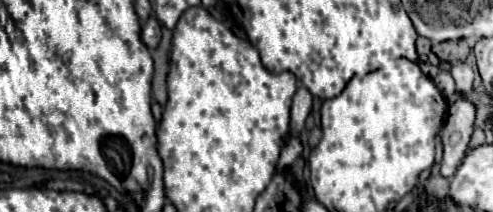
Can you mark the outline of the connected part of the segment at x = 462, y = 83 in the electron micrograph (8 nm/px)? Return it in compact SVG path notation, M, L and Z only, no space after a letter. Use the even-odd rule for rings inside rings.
M455 63L451 67L451 77L455 79L455 91L461 93L463 97L467 97L473 89L473 79L475 79L473 69L465 63Z

